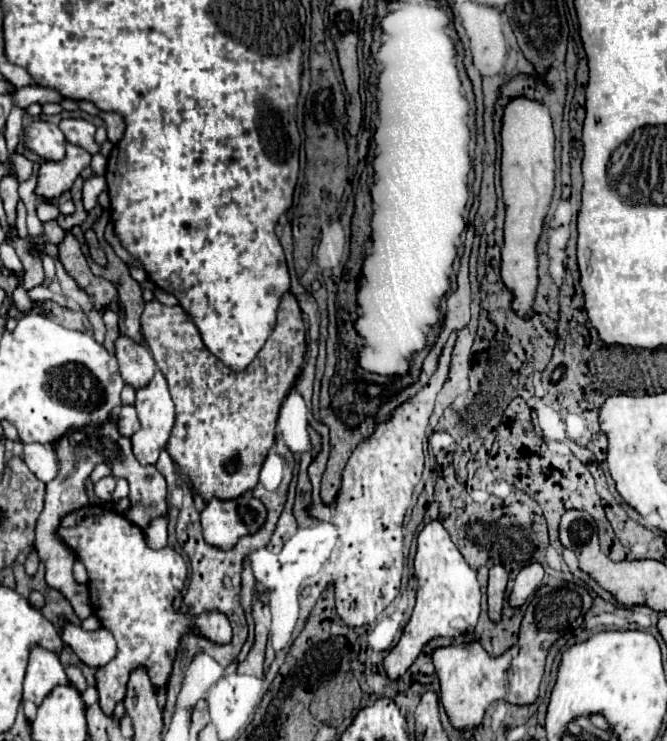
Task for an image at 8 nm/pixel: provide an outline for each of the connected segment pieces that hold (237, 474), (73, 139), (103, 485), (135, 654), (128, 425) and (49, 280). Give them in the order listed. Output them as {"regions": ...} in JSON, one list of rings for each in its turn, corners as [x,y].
{"regions":[[[[291,292],[283,294],[277,312],[275,330],[271,332],[269,340],[265,342],[257,358],[243,372],[235,372],[227,368],[217,356],[213,356],[205,348],[197,328],[187,318],[181,306],[165,306],[157,300],[147,302],[141,316],[141,330],[159,370],[165,374],[171,398],[175,402],[175,426],[167,444],[167,452],[187,474],[189,482],[193,484],[193,490],[199,492],[205,500],[209,498],[231,500],[241,496],[247,490],[253,490],[259,482],[261,464],[275,442],[275,422],[277,422],[279,406],[287,396],[289,386],[297,378],[297,370],[301,366],[303,352],[305,352],[307,332],[295,296]]],[[[63,120],[61,130],[65,132],[65,136],[71,144],[77,144],[91,154],[99,152],[99,144],[93,142],[95,126],[91,122],[87,122],[87,120]]],[[[105,476],[105,478],[101,478],[99,482],[95,482],[95,494],[97,494],[97,498],[101,498],[103,502],[109,502],[109,500],[111,500],[113,488],[115,488],[115,478],[113,478],[113,476]]],[[[83,506],[67,516],[63,516],[59,524],[59,538],[69,546],[69,550],[75,554],[77,560],[81,560],[87,568],[89,574],[89,592],[91,592],[91,604],[93,612],[99,616],[101,626],[107,628],[115,640],[117,640],[117,656],[107,664],[97,670],[97,690],[99,690],[99,704],[105,714],[113,714],[113,708],[119,700],[125,698],[125,686],[129,680],[129,674],[137,666],[145,666],[151,682],[155,686],[163,686],[169,680],[173,658],[179,646],[179,638],[187,628],[195,628],[201,634],[209,636],[217,644],[225,644],[231,640],[231,624],[225,614],[219,612],[209,612],[199,618],[189,618],[173,610],[173,600],[179,596],[183,590],[185,578],[187,578],[187,564],[185,560],[173,550],[173,548],[161,548],[161,550],[151,550],[145,544],[143,530],[131,524],[125,516],[117,514],[111,508],[105,506]]],[[[127,404],[121,406],[117,426],[119,426],[119,432],[121,432],[123,436],[133,436],[133,432],[139,430],[139,418],[137,418],[135,406],[127,406]]],[[[44,255],[42,259],[42,264],[45,276],[43,285],[50,286],[56,278],[55,261],[49,255]]]]}

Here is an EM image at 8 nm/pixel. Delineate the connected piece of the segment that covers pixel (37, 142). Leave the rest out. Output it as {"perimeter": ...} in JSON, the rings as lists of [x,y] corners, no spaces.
{"perimeter":[[[39,120],[25,128],[25,148],[43,160],[59,162],[65,158],[65,136],[57,124]]]}

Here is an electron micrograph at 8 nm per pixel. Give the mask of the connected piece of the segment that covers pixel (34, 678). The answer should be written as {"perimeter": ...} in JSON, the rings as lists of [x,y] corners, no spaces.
{"perimeter":[[[39,644],[31,646],[23,682],[23,700],[31,700],[39,706],[41,700],[59,684],[69,684],[59,656],[47,648],[39,648]]]}

